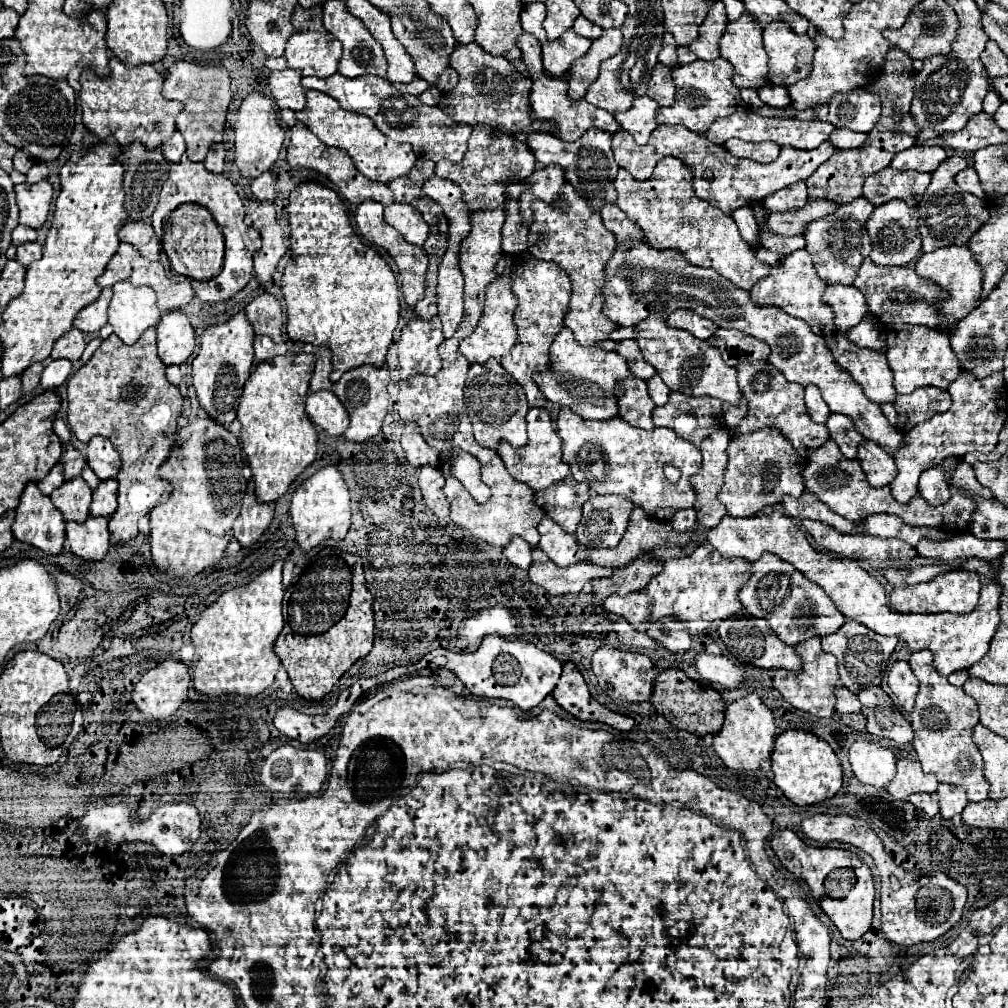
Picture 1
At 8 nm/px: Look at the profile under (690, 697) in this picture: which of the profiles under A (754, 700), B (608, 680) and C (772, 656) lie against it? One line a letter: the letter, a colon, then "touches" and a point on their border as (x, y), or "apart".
A: touches (723, 720)
B: touches (653, 685)
C: apart

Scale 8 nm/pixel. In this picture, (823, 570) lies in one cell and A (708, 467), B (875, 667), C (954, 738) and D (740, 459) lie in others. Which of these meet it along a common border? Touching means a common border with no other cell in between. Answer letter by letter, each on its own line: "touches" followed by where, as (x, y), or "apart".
A: touches (717, 524)
B: touches (872, 629)
C: touches (933, 660)
D: touches (741, 516)

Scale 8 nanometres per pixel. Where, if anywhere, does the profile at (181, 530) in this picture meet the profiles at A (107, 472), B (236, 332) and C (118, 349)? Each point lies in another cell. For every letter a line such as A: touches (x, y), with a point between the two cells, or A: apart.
A: apart
B: touches (216, 421)
C: touches (162, 477)

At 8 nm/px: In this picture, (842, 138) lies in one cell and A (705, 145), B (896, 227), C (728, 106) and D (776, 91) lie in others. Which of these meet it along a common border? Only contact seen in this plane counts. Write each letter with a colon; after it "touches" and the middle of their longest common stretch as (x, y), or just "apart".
A: touches (833, 144)
B: apart
C: apart
D: apart

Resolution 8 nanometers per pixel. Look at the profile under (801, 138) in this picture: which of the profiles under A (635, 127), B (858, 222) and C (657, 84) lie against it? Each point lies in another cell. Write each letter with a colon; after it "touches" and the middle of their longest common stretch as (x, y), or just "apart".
A: apart
B: apart
C: apart

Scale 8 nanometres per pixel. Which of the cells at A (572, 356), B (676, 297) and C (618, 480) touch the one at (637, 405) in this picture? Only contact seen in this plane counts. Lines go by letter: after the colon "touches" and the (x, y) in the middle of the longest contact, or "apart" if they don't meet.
A: touches (616, 394)
B: apart
C: touches (636, 426)

